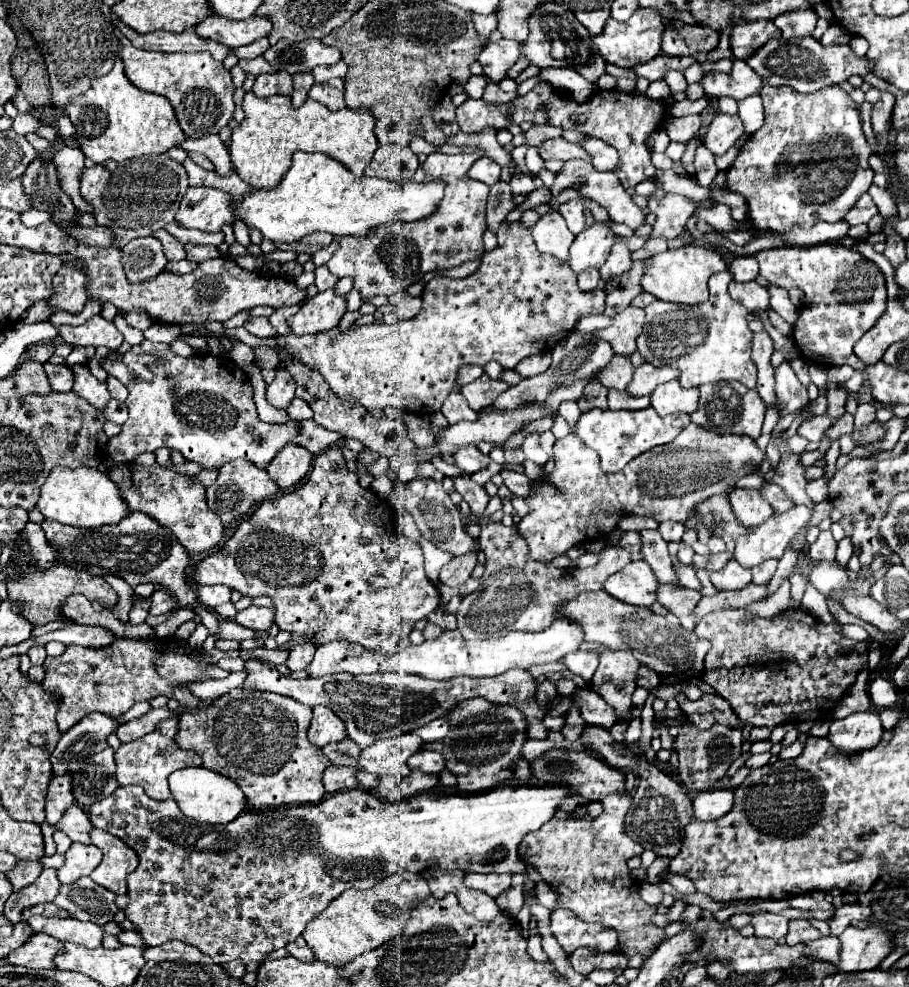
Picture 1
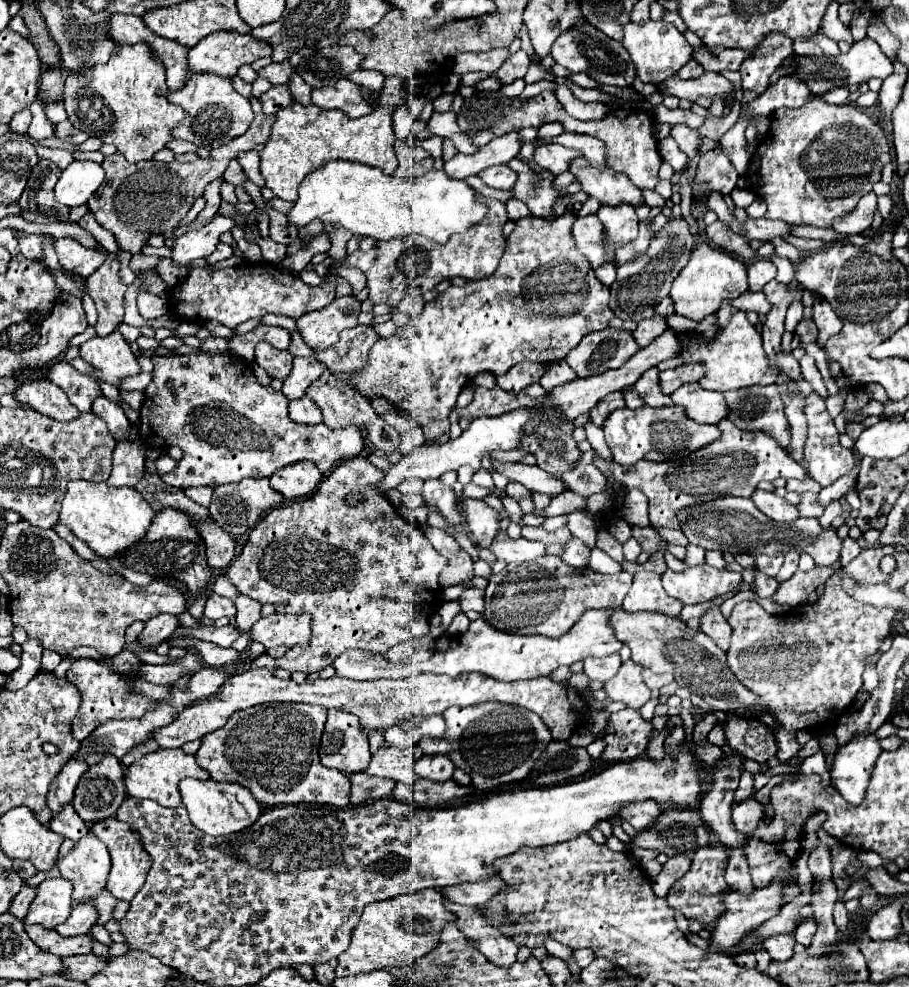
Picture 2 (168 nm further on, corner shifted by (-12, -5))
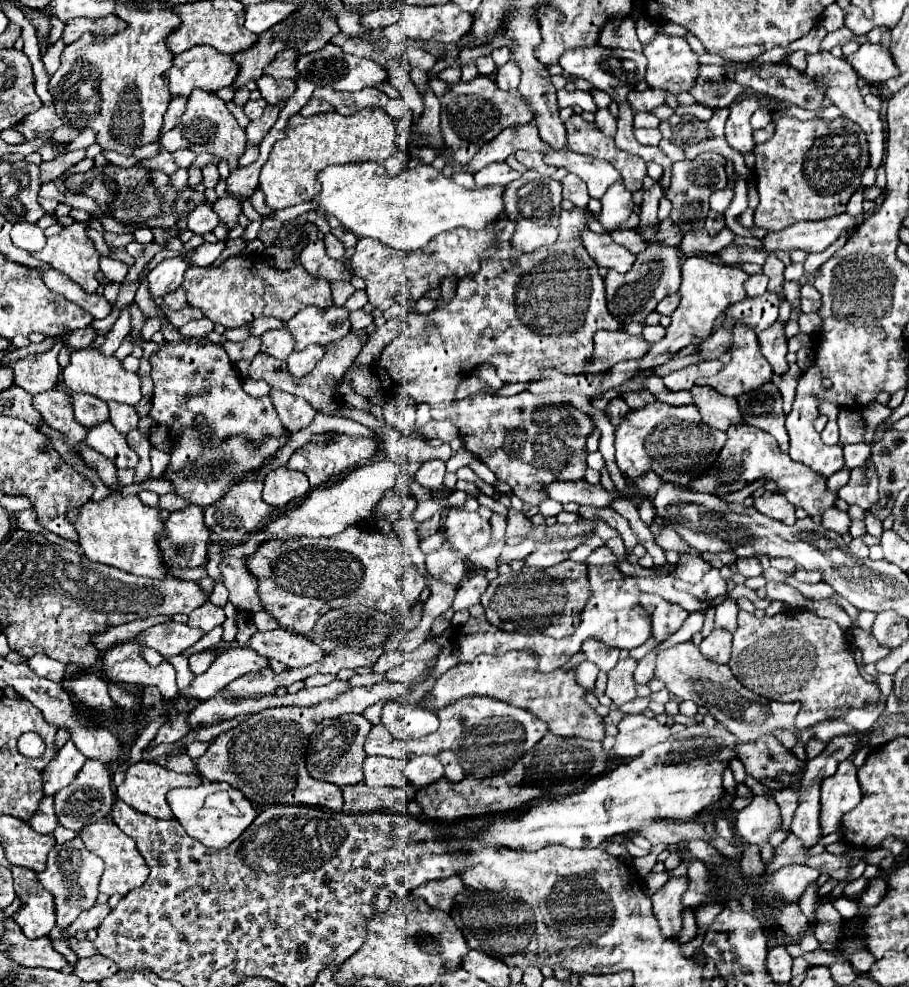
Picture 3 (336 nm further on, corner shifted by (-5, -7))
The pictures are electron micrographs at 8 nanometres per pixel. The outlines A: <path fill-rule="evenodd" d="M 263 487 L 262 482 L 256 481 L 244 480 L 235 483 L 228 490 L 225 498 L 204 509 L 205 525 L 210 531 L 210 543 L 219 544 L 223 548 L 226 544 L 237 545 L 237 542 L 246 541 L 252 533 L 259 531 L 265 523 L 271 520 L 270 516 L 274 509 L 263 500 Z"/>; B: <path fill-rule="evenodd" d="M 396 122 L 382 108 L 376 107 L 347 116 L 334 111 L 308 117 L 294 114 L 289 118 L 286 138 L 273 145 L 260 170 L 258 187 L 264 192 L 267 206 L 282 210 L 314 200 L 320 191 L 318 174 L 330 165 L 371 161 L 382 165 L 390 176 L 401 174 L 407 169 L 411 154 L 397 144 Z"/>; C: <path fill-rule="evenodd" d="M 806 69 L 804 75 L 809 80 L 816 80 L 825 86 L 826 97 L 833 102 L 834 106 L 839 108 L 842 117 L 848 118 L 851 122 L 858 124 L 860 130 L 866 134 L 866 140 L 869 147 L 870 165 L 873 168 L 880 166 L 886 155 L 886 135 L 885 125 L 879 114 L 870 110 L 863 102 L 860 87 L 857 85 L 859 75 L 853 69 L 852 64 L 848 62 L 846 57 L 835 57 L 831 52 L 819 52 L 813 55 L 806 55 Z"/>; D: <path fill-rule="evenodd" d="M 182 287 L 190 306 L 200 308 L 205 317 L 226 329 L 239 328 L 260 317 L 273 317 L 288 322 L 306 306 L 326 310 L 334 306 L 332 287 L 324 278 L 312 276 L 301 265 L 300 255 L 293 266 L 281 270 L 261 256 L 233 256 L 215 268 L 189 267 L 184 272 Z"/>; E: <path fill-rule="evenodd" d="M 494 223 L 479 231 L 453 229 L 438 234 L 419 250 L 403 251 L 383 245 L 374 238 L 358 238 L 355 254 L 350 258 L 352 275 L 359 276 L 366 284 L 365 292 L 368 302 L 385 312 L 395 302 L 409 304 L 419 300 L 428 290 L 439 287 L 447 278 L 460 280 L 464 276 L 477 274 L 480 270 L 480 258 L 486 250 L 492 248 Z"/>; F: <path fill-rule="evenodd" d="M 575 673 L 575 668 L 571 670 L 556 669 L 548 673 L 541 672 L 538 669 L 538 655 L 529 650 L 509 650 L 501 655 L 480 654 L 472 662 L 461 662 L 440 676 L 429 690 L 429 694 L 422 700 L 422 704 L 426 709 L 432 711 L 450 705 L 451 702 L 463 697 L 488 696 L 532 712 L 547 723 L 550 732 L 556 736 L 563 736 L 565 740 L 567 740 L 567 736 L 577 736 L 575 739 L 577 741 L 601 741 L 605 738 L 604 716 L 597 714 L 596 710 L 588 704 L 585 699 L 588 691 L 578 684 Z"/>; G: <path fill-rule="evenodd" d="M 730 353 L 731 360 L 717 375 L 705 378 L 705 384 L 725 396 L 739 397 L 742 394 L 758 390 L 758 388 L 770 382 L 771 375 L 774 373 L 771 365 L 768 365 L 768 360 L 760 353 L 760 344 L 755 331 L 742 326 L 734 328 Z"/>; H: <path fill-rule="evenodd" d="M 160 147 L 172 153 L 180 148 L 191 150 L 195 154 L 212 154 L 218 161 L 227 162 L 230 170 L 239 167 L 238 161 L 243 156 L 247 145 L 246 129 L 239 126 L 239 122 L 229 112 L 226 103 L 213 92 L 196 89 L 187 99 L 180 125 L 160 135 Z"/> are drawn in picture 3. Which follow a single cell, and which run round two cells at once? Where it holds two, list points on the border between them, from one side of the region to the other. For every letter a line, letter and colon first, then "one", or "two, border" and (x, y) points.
A: one
B: one
C: one
D: one
E: one
F: one
G: one
H: one

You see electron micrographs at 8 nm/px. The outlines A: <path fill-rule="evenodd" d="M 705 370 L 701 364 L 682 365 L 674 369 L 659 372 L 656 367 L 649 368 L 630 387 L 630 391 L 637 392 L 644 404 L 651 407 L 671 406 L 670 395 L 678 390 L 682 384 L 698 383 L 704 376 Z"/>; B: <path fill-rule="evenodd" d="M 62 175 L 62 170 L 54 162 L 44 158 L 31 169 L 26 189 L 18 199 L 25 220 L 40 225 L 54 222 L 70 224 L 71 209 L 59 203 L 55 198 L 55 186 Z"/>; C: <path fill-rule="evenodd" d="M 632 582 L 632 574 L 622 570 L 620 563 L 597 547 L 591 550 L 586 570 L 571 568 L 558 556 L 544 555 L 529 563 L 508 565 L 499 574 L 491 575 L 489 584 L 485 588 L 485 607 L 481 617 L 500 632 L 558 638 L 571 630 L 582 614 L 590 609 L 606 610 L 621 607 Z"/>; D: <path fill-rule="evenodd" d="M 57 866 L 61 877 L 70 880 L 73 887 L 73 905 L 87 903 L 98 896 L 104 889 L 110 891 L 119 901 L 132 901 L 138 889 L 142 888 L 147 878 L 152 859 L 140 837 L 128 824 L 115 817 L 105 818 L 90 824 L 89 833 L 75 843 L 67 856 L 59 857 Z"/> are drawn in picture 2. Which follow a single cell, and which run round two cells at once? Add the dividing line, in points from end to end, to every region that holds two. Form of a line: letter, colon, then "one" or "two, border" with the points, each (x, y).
A: two, border (659, 372), (658, 387), (662, 392), (669, 395)
B: one
C: two, border (586, 569), (601, 573), (622, 571)
D: two, border (89, 831), (106, 847), (110, 857), (110, 869), (105, 888)

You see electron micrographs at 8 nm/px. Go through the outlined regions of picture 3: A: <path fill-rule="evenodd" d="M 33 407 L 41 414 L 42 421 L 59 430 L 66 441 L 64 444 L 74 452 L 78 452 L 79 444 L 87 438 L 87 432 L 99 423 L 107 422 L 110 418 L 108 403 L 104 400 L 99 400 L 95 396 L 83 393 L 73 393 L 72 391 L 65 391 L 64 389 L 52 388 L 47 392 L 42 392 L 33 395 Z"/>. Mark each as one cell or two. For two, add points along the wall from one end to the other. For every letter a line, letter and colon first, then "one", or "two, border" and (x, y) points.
A: two, border (69, 391), (75, 420), (88, 430)

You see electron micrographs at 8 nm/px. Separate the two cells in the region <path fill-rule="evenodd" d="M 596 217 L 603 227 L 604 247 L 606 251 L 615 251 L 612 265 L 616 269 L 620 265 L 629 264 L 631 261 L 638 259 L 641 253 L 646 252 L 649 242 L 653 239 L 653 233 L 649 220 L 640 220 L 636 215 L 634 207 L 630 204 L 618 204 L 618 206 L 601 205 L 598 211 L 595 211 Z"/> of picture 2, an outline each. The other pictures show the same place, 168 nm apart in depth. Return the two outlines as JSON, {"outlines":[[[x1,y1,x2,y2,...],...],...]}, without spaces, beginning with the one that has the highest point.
{"outlines":[[[601,205,600,209,595,211,595,215,603,227,606,251,616,251,638,237,639,219,632,205]],[[640,220,638,237,630,241,627,246,616,249,614,261,612,262,612,265,614,265,616,269,618,269,620,265,631,263,631,261,638,259,641,253,646,252,650,240,653,239,653,233,649,224,649,220]]]}

